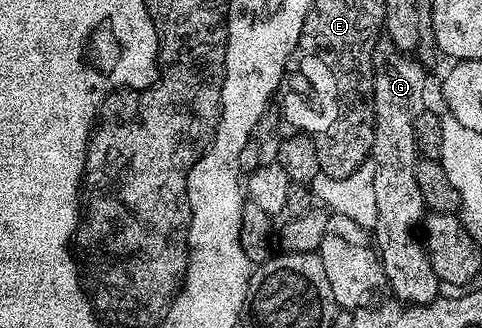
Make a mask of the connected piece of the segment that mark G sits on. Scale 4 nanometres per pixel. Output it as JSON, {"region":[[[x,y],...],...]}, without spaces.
{"region":[[[380,40],[375,45],[373,68],[375,127],[370,161],[377,164],[377,176],[373,179],[377,195],[377,224],[373,228],[373,242],[383,264],[386,285],[391,285],[395,293],[392,295],[404,304],[426,306],[441,294],[441,283],[433,272],[433,264],[427,259],[426,245],[417,233],[425,217],[425,207],[421,188],[417,188],[421,155],[415,143],[415,125],[417,116],[421,116],[421,112],[429,106],[427,74],[415,56],[398,50],[388,40]]]}

